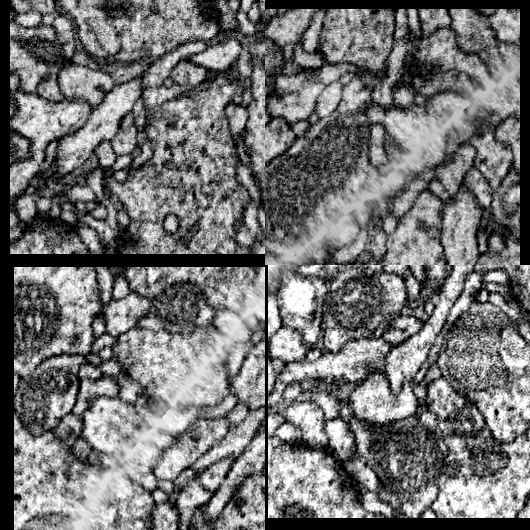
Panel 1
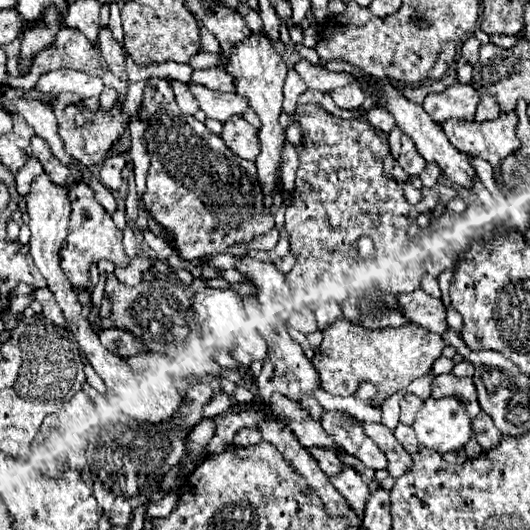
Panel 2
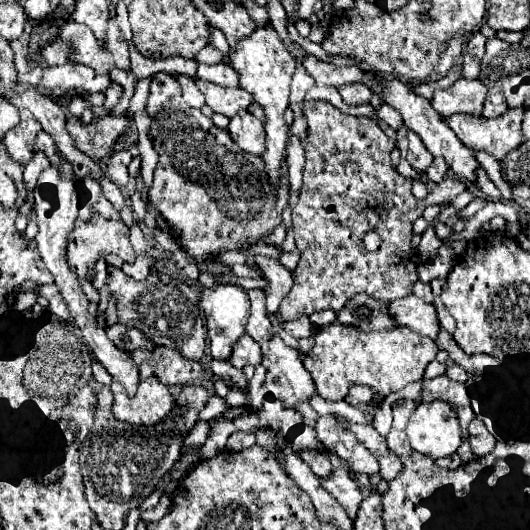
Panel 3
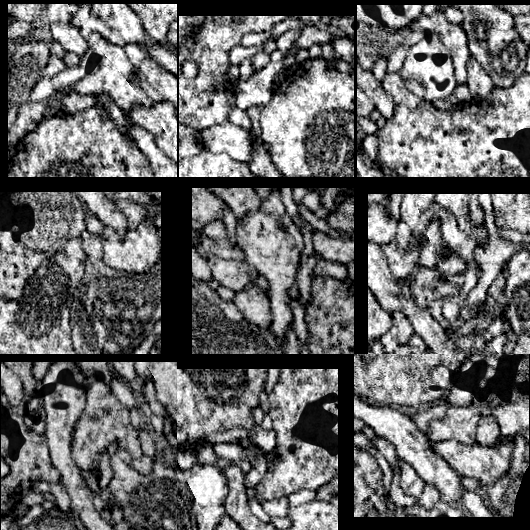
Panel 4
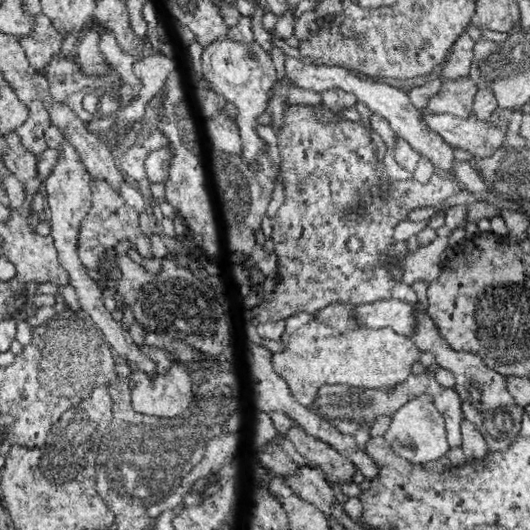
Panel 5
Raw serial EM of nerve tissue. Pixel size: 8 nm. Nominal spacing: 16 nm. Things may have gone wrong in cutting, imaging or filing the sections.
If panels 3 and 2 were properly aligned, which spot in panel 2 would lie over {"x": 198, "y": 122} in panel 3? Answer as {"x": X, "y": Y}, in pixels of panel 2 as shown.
{"x": 191, "y": 126}

